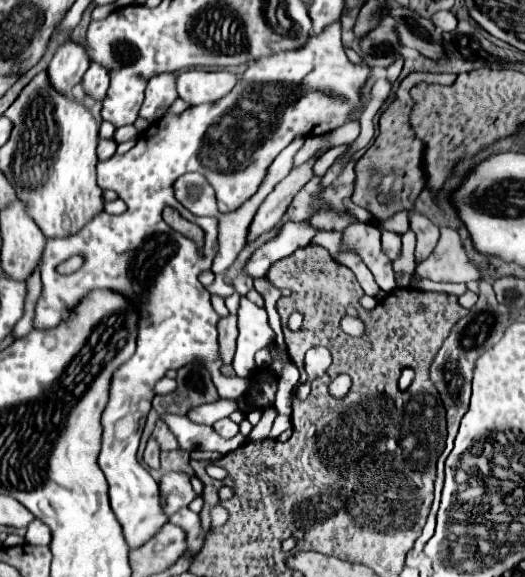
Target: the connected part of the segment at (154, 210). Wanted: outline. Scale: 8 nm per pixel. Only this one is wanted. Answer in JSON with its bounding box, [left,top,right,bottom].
[35,22,369,550]

